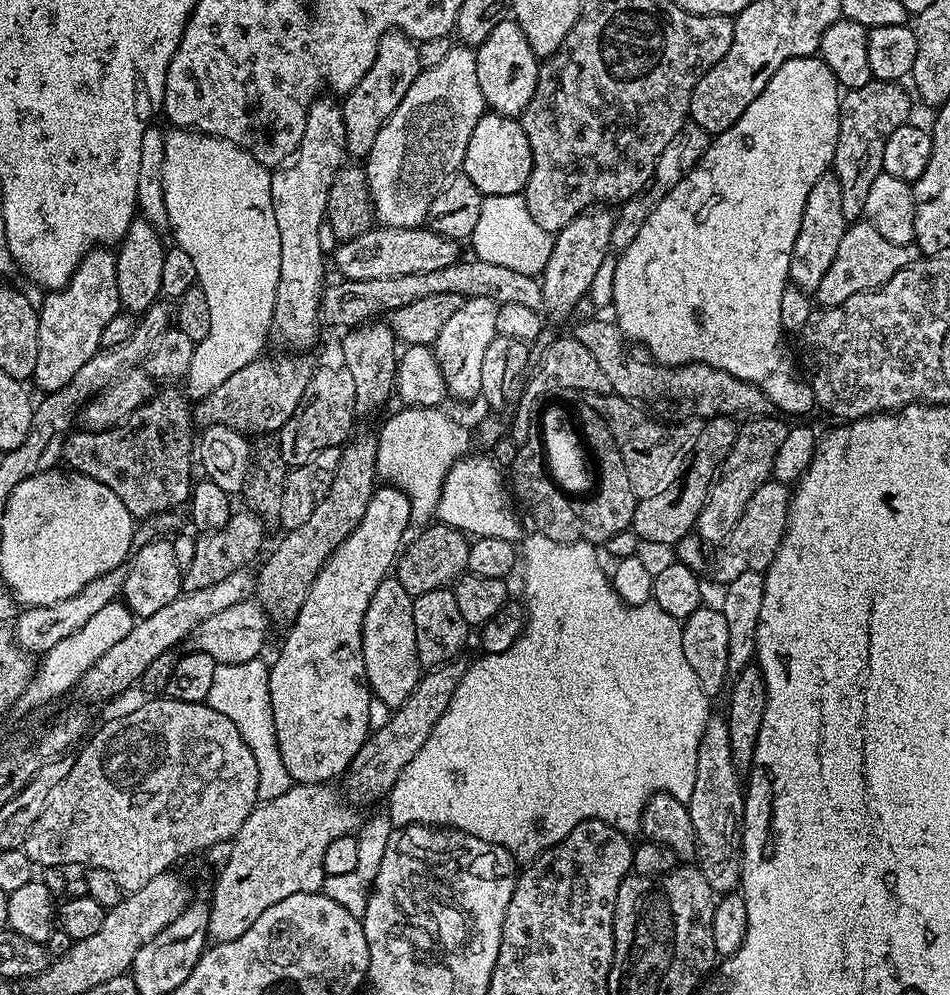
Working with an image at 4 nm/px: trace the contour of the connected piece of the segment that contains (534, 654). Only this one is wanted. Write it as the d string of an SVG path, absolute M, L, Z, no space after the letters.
M527 536L522 540L523 544L528 545L528 579L524 582L522 597L526 609L524 633L518 638L518 642L514 642L514 646L510 646L510 650L502 650L502 654L481 655L481 660L465 667L462 682L458 682L458 690L454 690L454 698L450 698L450 706L446 706L446 714L438 718L438 726L430 730L430 738L426 738L422 750L414 754L414 762L410 762L406 770L402 770L398 782L394 782L386 797L386 815L393 825L427 824L465 832L479 840L502 846L517 862L535 860L541 852L562 842L562 838L569 836L574 826L578 826L583 820L601 820L614 826L625 836L635 837L640 832L645 802L659 792L687 802L690 794L694 794L698 742L710 719L710 698L702 690L698 674L690 670L690 662L686 662L682 654L681 621L670 618L666 610L651 602L631 606L625 604L612 588L609 573L600 569L597 549L593 545L587 542L563 544L543 538L533 540Z

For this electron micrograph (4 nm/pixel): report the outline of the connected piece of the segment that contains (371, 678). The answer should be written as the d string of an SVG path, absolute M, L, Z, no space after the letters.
M394 578L380 584L366 606L364 625L362 626L362 654L368 675L368 687L373 697L395 710L410 698L414 686L418 686L422 675L418 646L414 638L413 597Z

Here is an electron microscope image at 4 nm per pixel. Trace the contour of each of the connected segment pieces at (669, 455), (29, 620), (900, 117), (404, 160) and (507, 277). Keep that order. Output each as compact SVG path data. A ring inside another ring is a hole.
M615 394L589 395L586 404L608 423L610 434L614 434L614 442L630 478L630 490L634 490L636 499L671 493L677 481L685 475L686 465L696 447L697 421L688 418L683 421L685 424L659 424L643 412L645 409L639 403Z
M115 571L107 572L102 578L82 586L78 594L54 606L49 608L25 607L16 619L16 643L29 654L43 654L50 651L54 646L58 646L58 642L62 642L62 638L70 638L70 634L78 634L82 626L86 626L86 622L90 622L90 618L94 618L94 614L102 610L102 606L113 603L121 595L123 587L123 575Z
M872 79L866 86L849 88L841 95L834 175L842 186L842 214L845 221L856 222L863 217L866 193L870 191L874 178L878 178L878 174L884 170L882 153L886 151L886 138L890 138L898 126L909 123L908 111L912 108L913 97L904 86L894 80Z
M453 46L450 54L438 66L423 69L406 90L406 98L398 102L398 110L378 130L374 146L366 157L368 189L372 195L375 219L386 228L419 228L427 221L428 211L438 194L448 185L450 178L464 167L466 146L474 126L483 118L486 105L478 86L476 53L467 46Z
M461 258L442 270L426 270L422 274L402 274L402 278L366 278L365 280L337 279L337 284L329 283L320 299L320 319L325 325L351 330L377 319L379 312L391 314L410 302L422 302L433 294L458 294L473 300L490 298L497 306L506 302L521 303L522 306L540 310L544 308L544 295L540 280L536 276L520 274L509 267L497 263L484 262L477 258Z

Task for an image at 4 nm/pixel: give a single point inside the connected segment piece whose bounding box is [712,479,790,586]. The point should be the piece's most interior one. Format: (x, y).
(751, 546)

